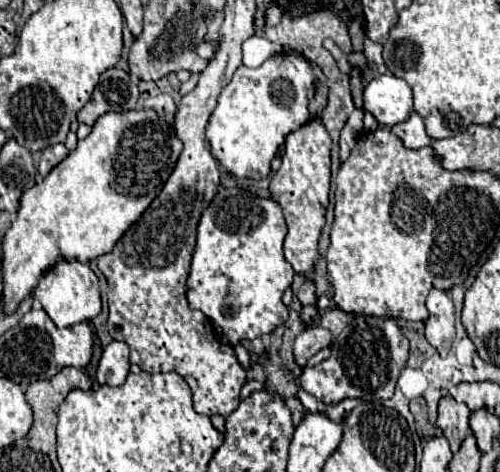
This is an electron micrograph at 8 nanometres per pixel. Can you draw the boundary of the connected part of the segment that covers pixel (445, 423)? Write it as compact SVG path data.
M443 396L439 400L439 418L437 426L443 430L445 438L451 444L451 452L457 452L463 438L471 434L469 428L469 408L465 404L455 402L451 396Z

